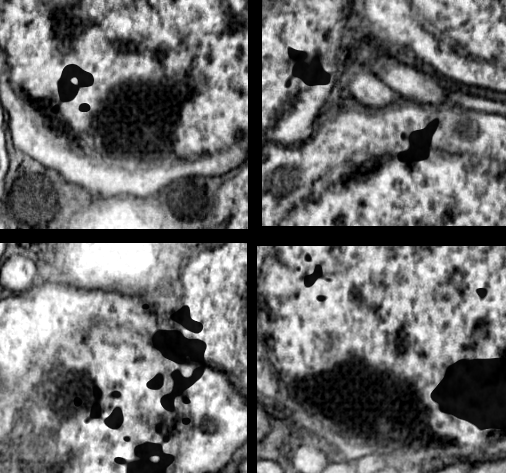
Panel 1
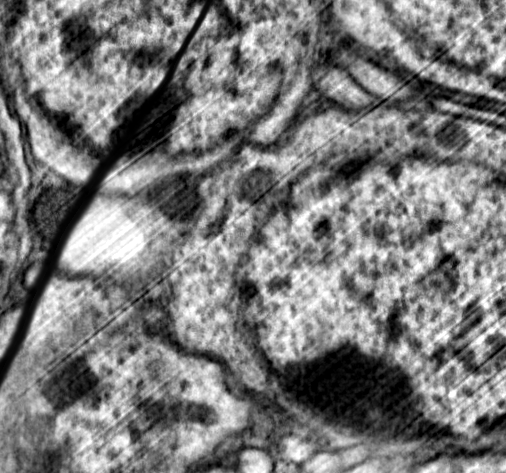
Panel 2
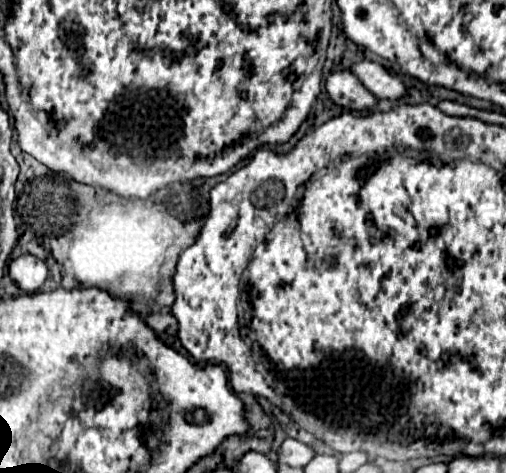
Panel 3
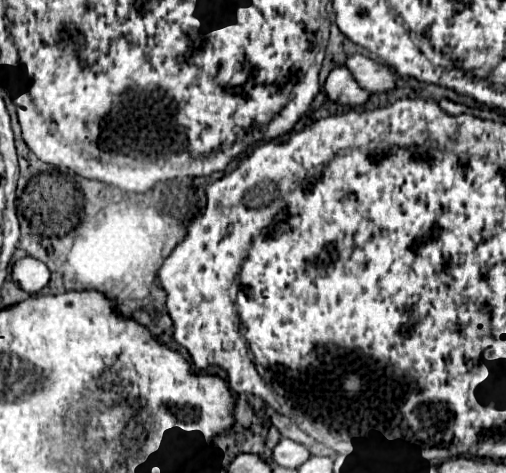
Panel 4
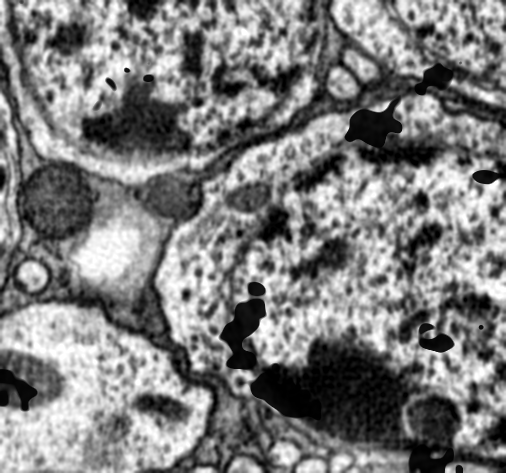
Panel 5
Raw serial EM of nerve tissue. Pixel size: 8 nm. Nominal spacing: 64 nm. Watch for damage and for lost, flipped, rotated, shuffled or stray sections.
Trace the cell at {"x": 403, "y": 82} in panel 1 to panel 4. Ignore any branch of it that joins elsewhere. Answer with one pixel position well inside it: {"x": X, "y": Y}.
{"x": 373, "y": 77}

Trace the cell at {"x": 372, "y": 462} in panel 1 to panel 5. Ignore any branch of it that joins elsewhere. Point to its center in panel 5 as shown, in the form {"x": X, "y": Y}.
{"x": 338, "y": 462}

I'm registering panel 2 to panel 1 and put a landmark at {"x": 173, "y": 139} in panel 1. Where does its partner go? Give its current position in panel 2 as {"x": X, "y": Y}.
{"x": 165, "y": 140}

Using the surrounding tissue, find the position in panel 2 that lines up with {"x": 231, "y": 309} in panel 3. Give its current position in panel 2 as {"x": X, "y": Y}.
{"x": 223, "y": 305}

